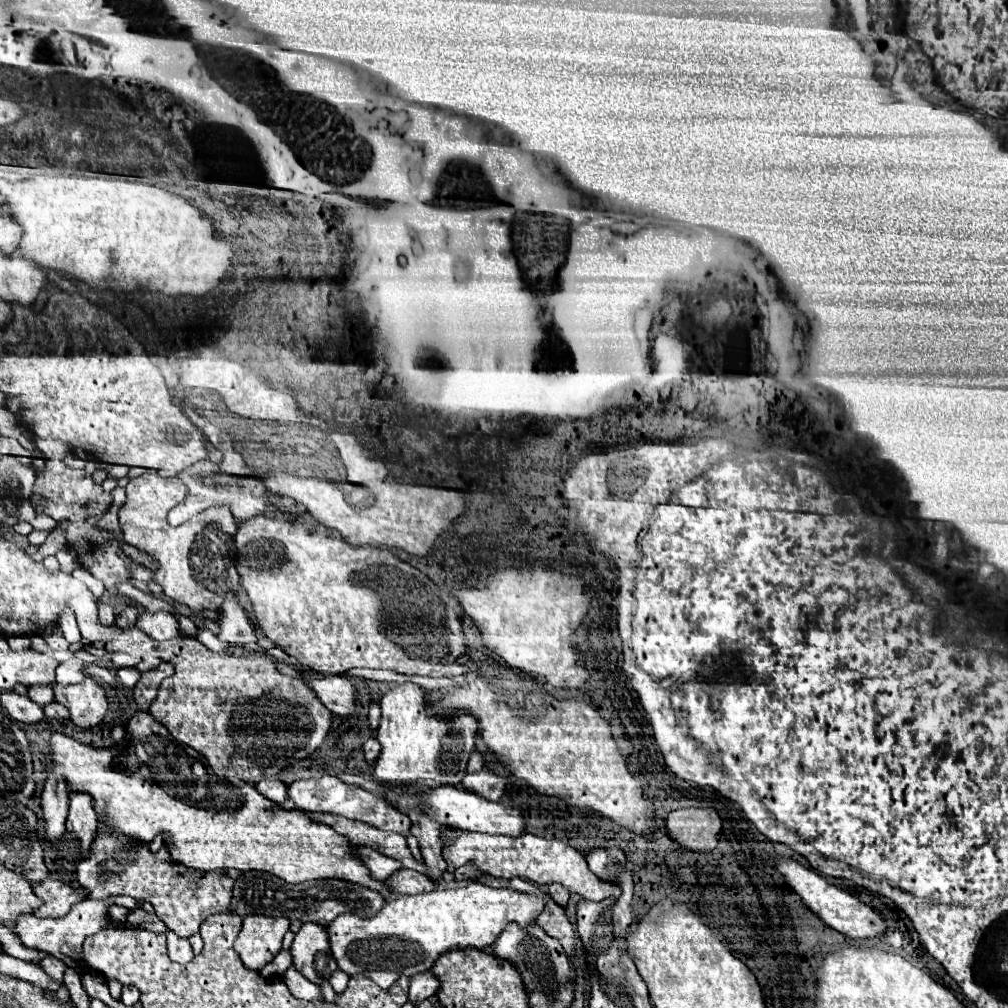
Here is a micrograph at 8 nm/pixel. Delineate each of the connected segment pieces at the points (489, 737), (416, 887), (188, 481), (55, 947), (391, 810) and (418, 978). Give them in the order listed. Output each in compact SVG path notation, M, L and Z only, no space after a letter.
M481 651L467 653L461 663L469 667L463 685L447 693L445 699L441 699L439 703L429 705L431 713L471 713L479 723L479 731L485 745L503 761L505 769L509 769L515 777L525 779L541 795L565 799L569 805L575 807L587 807L637 835L651 835L657 831L653 803L643 797L641 783L629 773L627 763L611 735L609 723L595 709L591 709L585 701L579 699L559 701L551 697L543 689L543 685L537 683L531 675L507 667L501 661L493 661Z
M401 869L401 873L397 873L397 877L391 877L387 885L393 889L393 893L399 895L417 895L435 889L435 883L427 875L421 875L411 869Z
M183 471L183 473L179 473L179 477L189 487L189 497L169 511L169 523L171 525L181 525L181 523L189 521L189 517L193 517L195 513L199 513L201 509L205 509L209 505L229 505L231 513L237 519L251 519L251 517L263 515L267 511L271 493L267 491L265 481L263 481L263 493L255 493L255 487L251 487L251 483L241 483L241 477L235 477L235 475L225 475L225 473L191 475L191 473Z
M117 896L107 899L85 899L77 905L73 905L71 913L61 917L61 919L39 919L35 915L23 915L17 921L17 937L23 941L25 947L31 949L39 949L47 955L53 955L57 959L61 959L67 967L75 967L75 969L85 969L87 965L83 963L83 939L87 935L97 933L99 929L107 927L109 920L107 919L107 908L116 904L133 911L137 907L137 901L129 896Z
M339 777L299 779L289 785L289 799L297 805L299 811L307 811L307 813L333 813L333 815L363 821L371 827L401 833L401 835L407 835L411 829L411 819L405 813L401 813L397 807L393 807L393 803L385 801L385 797L369 793L357 785L347 785Z
M431 971L413 975L411 977L411 987L409 987L409 1001L419 1003L423 999L429 999L439 991L439 987L441 987L441 983Z

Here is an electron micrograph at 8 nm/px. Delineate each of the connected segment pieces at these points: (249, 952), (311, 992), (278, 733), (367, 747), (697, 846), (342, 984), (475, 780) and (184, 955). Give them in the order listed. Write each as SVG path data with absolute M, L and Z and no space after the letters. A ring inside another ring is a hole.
M247 915L235 939L235 951L249 969L263 969L281 951L283 935L289 931L291 921L271 915Z
M289 967L289 969L287 969L283 981L285 985L289 987L289 991L291 991L295 997L299 997L299 999L317 1001L317 999L323 997L321 991L317 989L317 985L311 983L311 981L307 981L295 967Z
M179 635L171 641L155 643L147 649L145 657L157 657L175 665L175 675L163 679L157 699L151 703L149 714L161 721L169 733L201 753L211 769L221 777L237 777L253 781L273 777L293 761L307 759L325 741L331 727L331 711L317 699L315 691L303 681L279 673L269 655L225 655L205 649L195 637Z
M369 739L365 745L363 745L363 751L365 751L365 759L367 759L367 763L375 763L377 761L377 755L381 753L379 751L379 741L377 739Z
M677 809L667 819L669 837L691 851L713 851L721 827L723 823L715 809Z
M337 969L337 971L329 977L329 983L331 983L331 987L335 989L335 993L343 993L345 987L347 987L347 981L349 981L349 975L347 975L345 971L341 971L341 969Z
M479 771L479 773L467 773L463 777L463 787L467 791L473 791L489 801L499 801L501 795L505 793L505 779L503 775L495 775L491 771Z
M167 933L167 953L175 963L187 963L193 959L193 949L187 939L177 937L175 933Z

